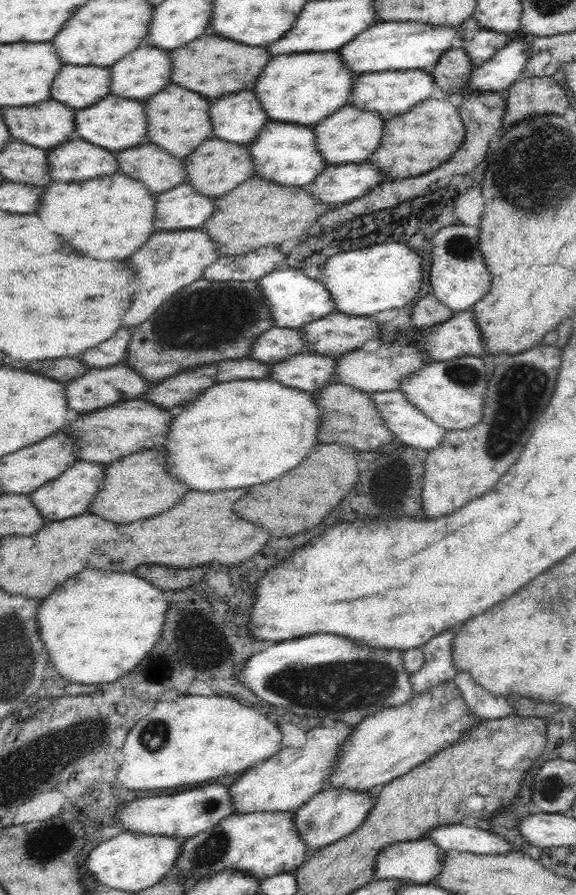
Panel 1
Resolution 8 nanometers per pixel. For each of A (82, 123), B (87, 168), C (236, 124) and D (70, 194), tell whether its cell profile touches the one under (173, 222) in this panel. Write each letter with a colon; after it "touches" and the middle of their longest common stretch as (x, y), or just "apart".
A: apart
B: apart
C: apart
D: touches (154, 214)

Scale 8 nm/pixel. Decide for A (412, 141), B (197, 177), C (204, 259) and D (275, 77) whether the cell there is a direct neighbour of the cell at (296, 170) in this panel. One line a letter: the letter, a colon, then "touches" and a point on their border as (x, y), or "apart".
A: apart
B: touches (253, 161)
C: apart
D: touches (291, 122)

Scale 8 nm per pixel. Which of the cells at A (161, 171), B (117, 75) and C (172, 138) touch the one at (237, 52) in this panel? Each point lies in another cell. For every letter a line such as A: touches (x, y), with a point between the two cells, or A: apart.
A: apart
B: touches (172, 66)
C: touches (193, 90)

